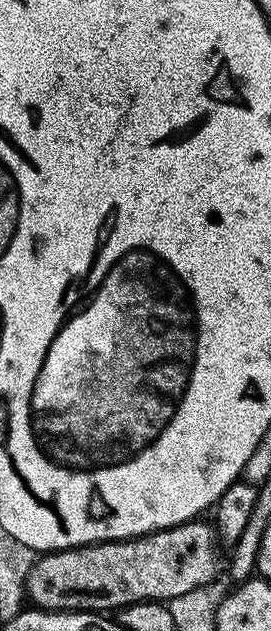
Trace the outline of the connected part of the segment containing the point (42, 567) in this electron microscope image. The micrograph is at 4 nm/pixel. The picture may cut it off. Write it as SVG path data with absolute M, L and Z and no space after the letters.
M193 521L191 523L180 523L176 527L167 527L164 531L154 531L151 535L139 535L136 539L115 539L109 543L88 543L84 547L71 547L65 551L54 551L44 553L33 562L32 568L28 570L26 576L26 595L32 599L37 608L41 611L95 611L97 613L116 613L121 608L134 605L136 602L169 601L181 597L184 593L192 589L198 589L207 583L214 582L222 571L222 559L220 563L220 549L222 543L218 538L217 528L211 522Z

